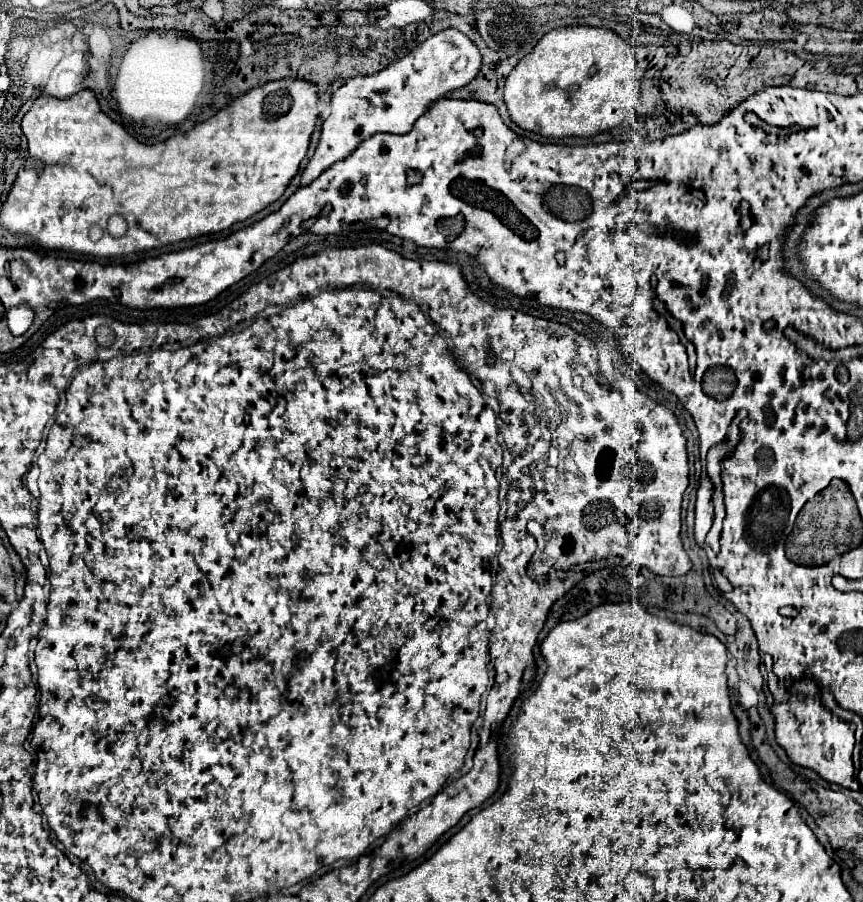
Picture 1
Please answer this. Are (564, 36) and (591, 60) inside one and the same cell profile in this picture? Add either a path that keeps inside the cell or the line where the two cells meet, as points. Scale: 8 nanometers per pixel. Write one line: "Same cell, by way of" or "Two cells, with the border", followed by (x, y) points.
Same cell, by way of (576, 46)

